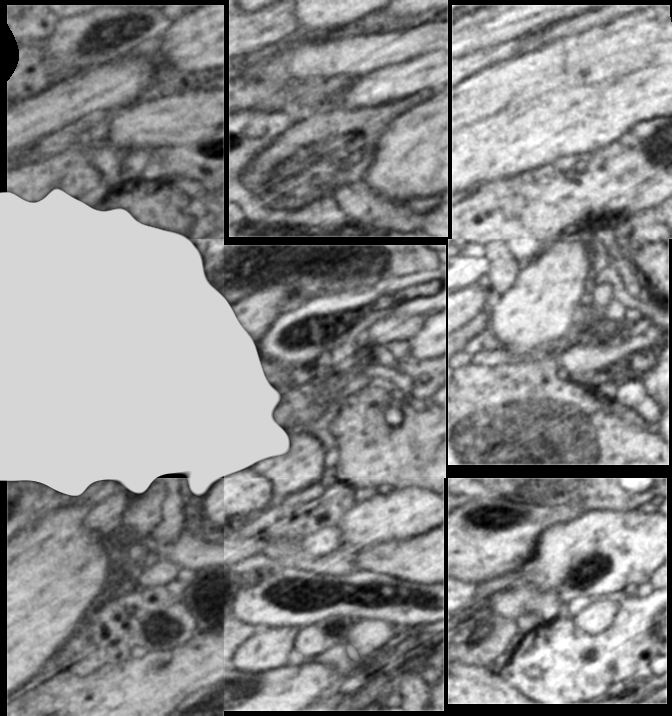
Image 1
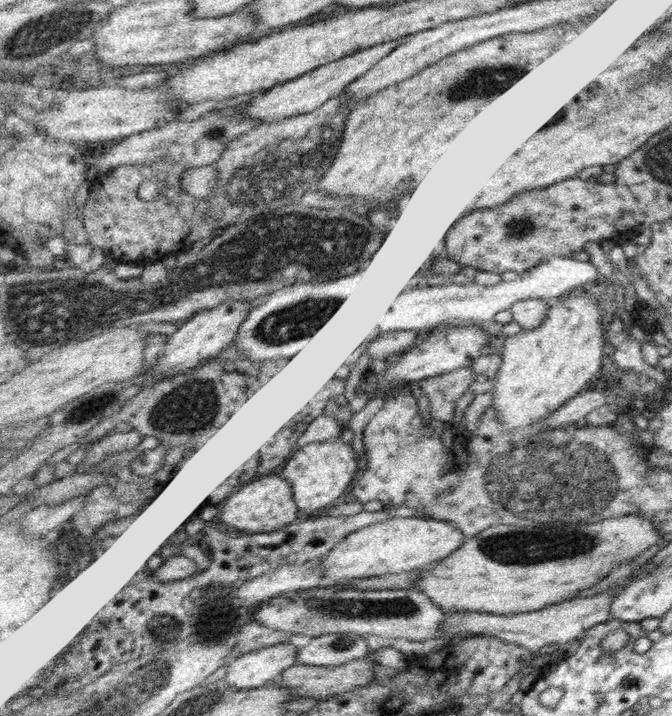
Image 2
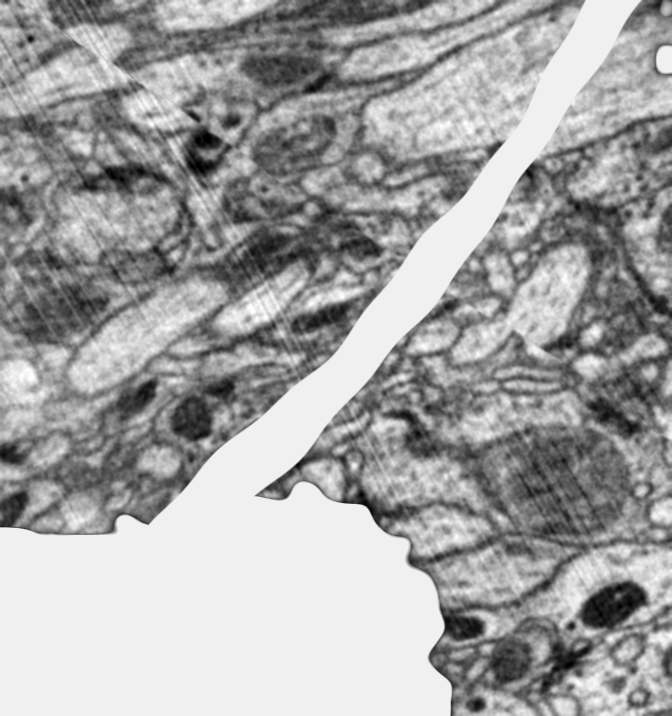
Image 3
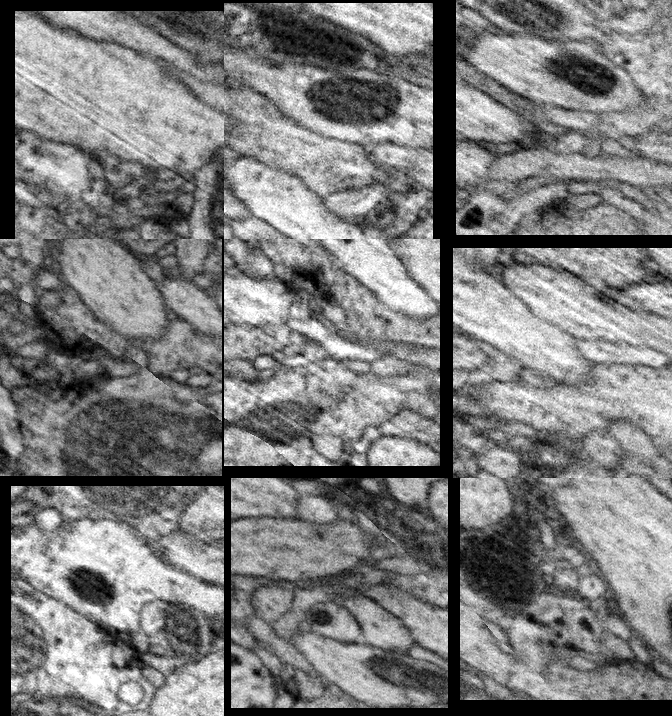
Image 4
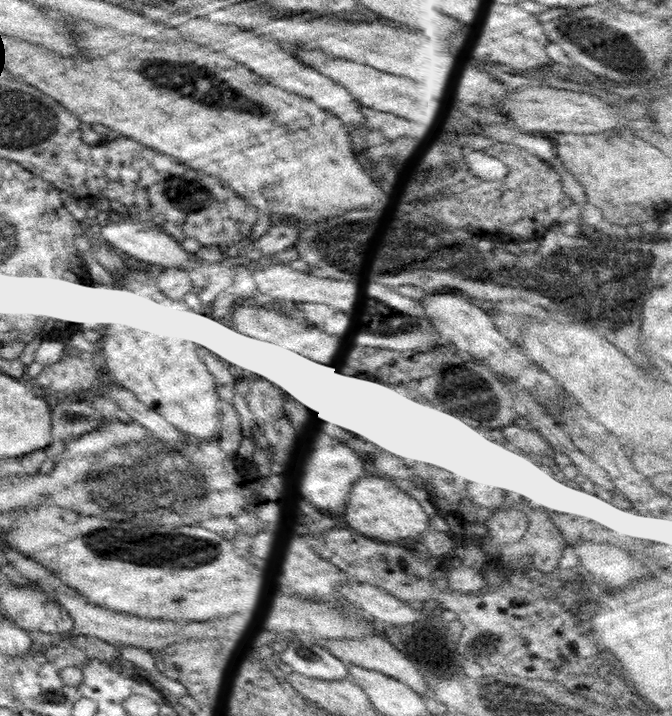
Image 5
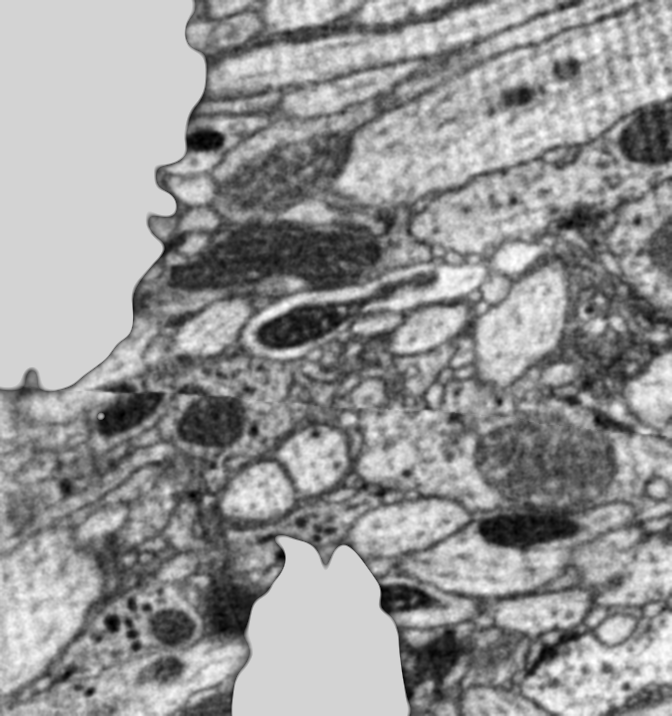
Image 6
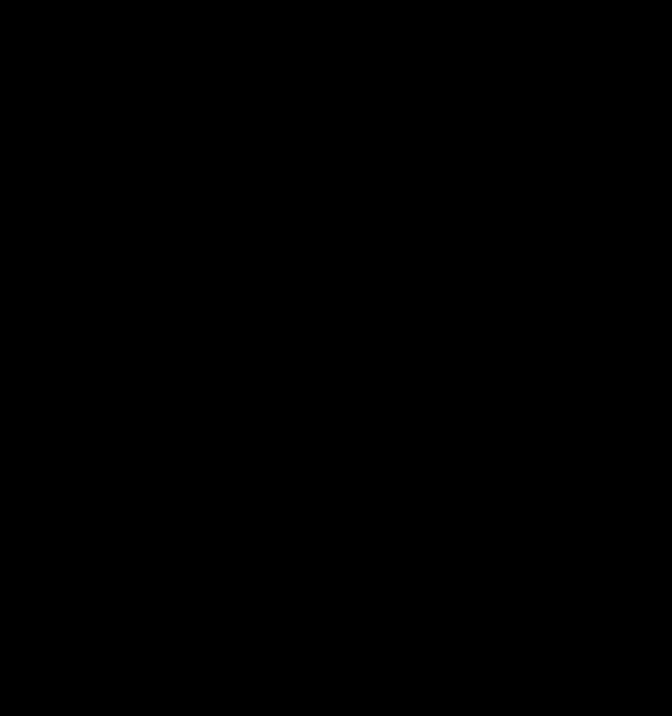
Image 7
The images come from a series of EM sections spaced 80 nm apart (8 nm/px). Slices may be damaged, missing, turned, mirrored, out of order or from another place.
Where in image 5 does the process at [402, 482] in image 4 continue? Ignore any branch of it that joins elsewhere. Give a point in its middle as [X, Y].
[315, 466]

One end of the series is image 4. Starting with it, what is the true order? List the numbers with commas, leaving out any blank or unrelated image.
4, 3, 1, 6, 2, 5

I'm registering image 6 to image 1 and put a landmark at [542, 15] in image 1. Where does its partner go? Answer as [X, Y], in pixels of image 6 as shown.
[523, 10]

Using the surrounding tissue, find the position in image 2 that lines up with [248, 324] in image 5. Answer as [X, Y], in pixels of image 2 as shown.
[456, 352]

